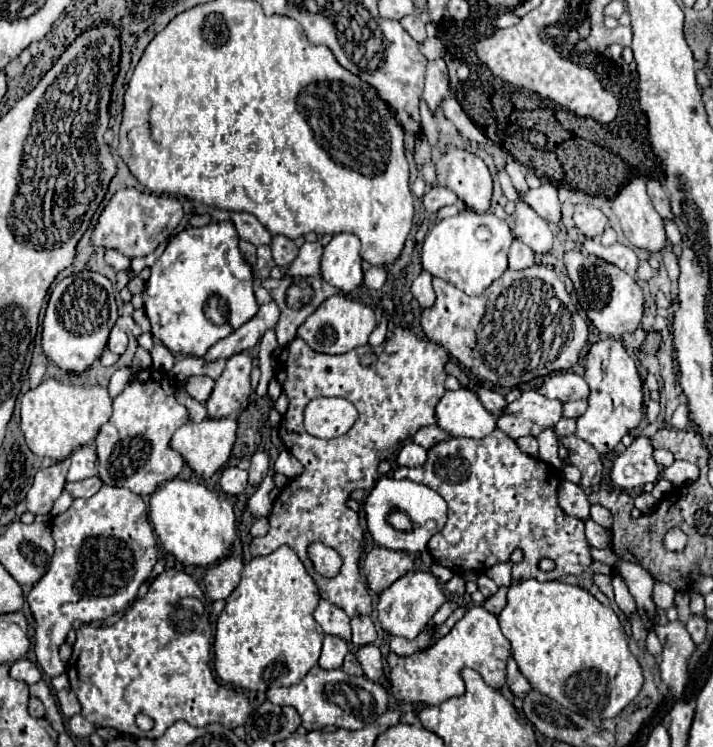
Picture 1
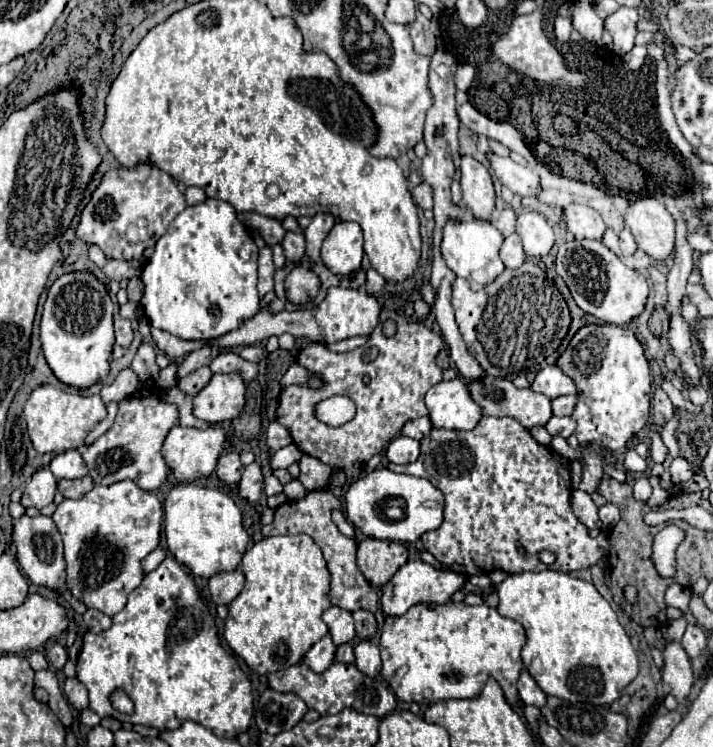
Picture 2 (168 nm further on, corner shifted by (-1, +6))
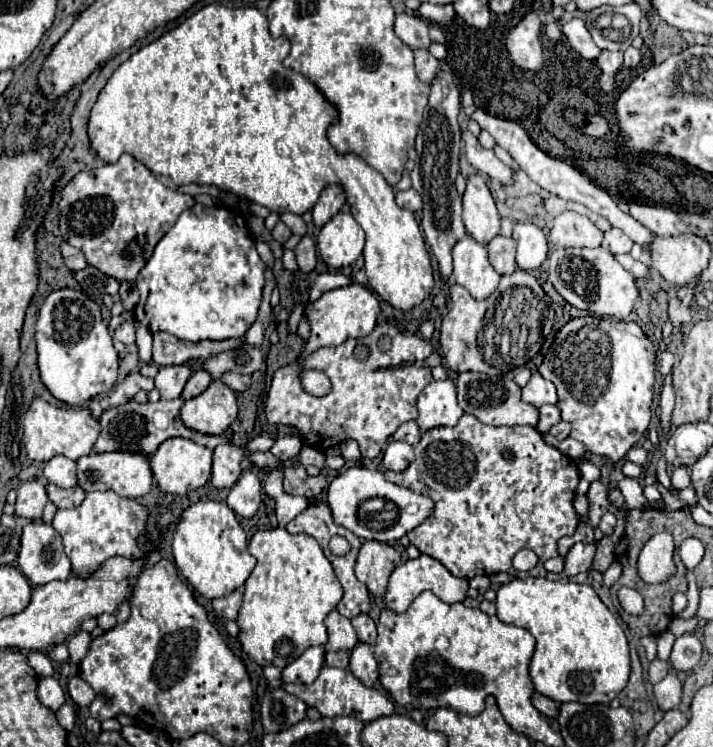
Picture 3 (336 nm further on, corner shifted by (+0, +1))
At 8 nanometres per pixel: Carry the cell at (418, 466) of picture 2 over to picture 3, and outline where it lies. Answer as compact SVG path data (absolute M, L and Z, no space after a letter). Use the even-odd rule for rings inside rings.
M464 414L454 428L426 430L414 446L414 452L418 472L414 466L404 472L388 470L386 480L418 494L426 492L426 496L434 502L432 514L408 532L408 540L422 554L442 562L454 576L470 580L478 574L492 576L508 572L518 578L534 576L562 580L592 568L594 544L576 542L570 550L564 572L549 573L544 570L544 562L558 556L556 542L562 536L574 534L580 524L580 516L574 508L580 472L578 464L574 466L566 454L548 446L534 426L496 428ZM456 444L460 450L456 450L454 458L450 450ZM504 448L512 448L512 462L502 458ZM522 548L536 552L540 558L530 572L518 572L512 566L514 554Z

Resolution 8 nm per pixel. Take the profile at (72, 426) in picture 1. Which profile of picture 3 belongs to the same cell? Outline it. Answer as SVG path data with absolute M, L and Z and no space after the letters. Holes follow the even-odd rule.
M36 398L24 418L24 448L30 460L48 462L52 456L62 454L70 460L78 460L92 452L100 434L100 424L92 418L88 408L58 408L42 398Z

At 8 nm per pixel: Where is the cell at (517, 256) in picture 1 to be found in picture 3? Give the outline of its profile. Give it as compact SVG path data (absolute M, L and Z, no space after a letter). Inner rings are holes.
M496 236L488 242L488 258L498 274L512 274L516 270L516 242L506 236Z

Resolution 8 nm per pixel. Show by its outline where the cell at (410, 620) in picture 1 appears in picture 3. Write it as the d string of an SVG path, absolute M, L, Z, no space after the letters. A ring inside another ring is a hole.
M420 554L418 558L414 560L406 560L402 562L400 566L396 566L396 570L390 574L390 582L388 582L388 592L384 596L384 602L390 610L394 612L404 612L412 600L424 592L424 590L430 590L434 592L440 600L448 602L448 604L456 604L456 602L462 602L468 594L468 580L466 578L456 578L452 576L436 558L428 556L428 554Z

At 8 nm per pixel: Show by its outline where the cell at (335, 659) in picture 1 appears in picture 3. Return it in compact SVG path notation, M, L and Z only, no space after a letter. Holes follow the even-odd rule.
M312 646L300 658L296 658L292 664L288 664L282 670L282 682L284 684L314 682L316 674L320 674L322 666L324 666L324 648L322 646Z

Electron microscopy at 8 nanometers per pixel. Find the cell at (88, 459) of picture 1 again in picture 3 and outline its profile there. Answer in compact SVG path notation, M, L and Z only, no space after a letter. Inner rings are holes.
M54 456L44 466L44 478L60 488L76 486L76 462L66 456Z

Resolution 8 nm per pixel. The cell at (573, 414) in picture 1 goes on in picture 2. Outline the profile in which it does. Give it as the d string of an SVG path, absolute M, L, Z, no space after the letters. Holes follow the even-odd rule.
M565 395L553 399L553 413L555 415L571 415L577 405L577 395Z

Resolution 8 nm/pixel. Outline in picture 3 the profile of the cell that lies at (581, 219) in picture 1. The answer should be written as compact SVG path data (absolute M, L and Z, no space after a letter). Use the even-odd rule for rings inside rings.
M562 212L554 218L554 226L550 230L550 242L554 246L564 248L596 248L602 244L602 232L578 212Z

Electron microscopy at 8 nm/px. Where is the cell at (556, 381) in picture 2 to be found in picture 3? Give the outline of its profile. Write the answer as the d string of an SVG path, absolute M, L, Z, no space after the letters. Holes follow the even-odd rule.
M534 372L528 384L522 388L522 400L540 408L544 404L554 404L558 398L556 398L556 388L552 386L552 382L544 380L540 372Z

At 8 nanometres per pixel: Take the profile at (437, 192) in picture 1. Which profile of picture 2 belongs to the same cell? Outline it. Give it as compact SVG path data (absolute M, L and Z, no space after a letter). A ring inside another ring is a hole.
M421 183L421 185L413 187L411 195L413 195L413 201L421 209L433 209L433 187L429 183Z

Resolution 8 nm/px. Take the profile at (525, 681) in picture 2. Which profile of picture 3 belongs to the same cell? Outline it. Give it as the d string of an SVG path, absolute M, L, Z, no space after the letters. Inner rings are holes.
M538 692L532 696L532 704L536 706L536 710L540 710L542 714L546 714L546 716L550 716L550 718L556 718L556 716L558 716L558 712L556 712L556 702L550 700L550 698L546 698L546 696L542 696L542 694L538 694Z

